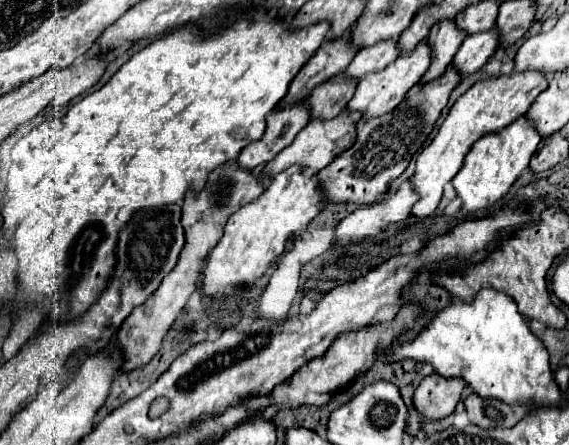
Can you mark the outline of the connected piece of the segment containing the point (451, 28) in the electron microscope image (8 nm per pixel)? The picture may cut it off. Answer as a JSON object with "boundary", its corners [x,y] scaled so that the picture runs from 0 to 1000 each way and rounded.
{"boundary":[[[782,47],[782,52],[761,56],[761,65],[750,83],[750,97],[757,106],[757,146],[747,160],[747,169],[736,178],[736,191],[754,187],[782,164],[786,146],[796,137],[796,124],[803,119],[814,88],[817,88],[817,79],[810,79],[810,70],[803,70],[800,47]]]}

